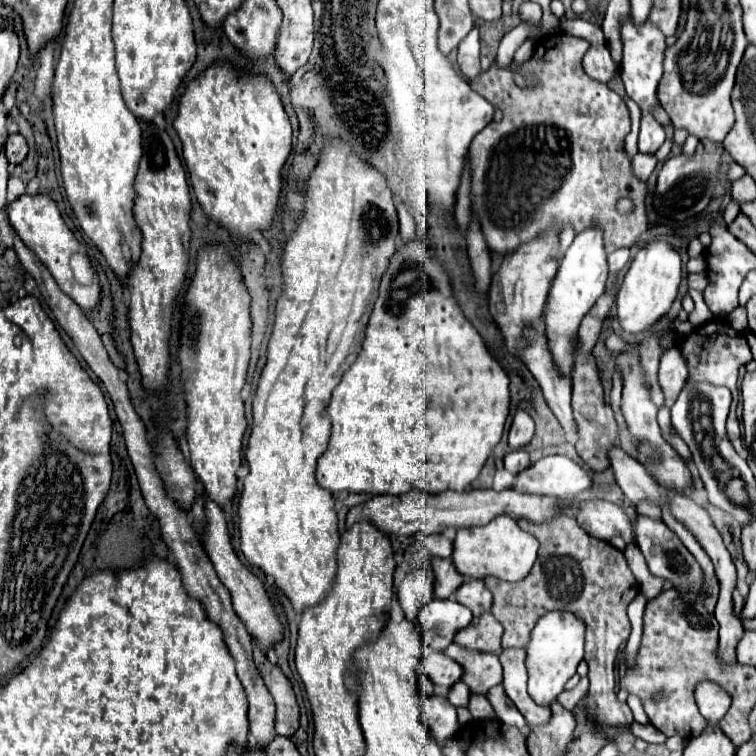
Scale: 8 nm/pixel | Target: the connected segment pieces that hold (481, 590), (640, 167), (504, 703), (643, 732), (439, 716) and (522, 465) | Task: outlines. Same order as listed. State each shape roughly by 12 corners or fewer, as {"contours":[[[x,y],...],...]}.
{"contours":[[[469,579],[457,589],[455,601],[473,617],[491,609],[491,591],[483,579]],[[653,153],[633,157],[633,173],[639,179],[649,177],[657,165]],[[503,685],[489,689],[495,715],[515,727],[523,727],[525,719],[505,695]],[[629,725],[635,737],[647,743],[665,743],[661,735],[653,725]],[[439,695],[425,697],[421,719],[439,743],[459,729],[457,711]],[[525,449],[505,455],[505,469],[517,475],[531,465]]]}

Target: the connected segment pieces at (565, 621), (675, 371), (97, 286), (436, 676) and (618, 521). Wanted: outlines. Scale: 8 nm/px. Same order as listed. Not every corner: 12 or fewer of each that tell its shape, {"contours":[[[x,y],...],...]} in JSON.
{"contours":[[[545,613],[527,645],[529,695],[549,705],[583,659],[585,623]],[[675,349],[663,353],[659,383],[665,407],[687,381],[685,361]],[[21,195],[7,209],[23,243],[87,315],[99,279],[83,287],[69,259],[81,243],[47,195]],[[445,653],[423,657],[425,675],[443,687],[451,687],[463,675]],[[577,501],[577,523],[593,537],[635,545],[633,523],[609,501]]]}

